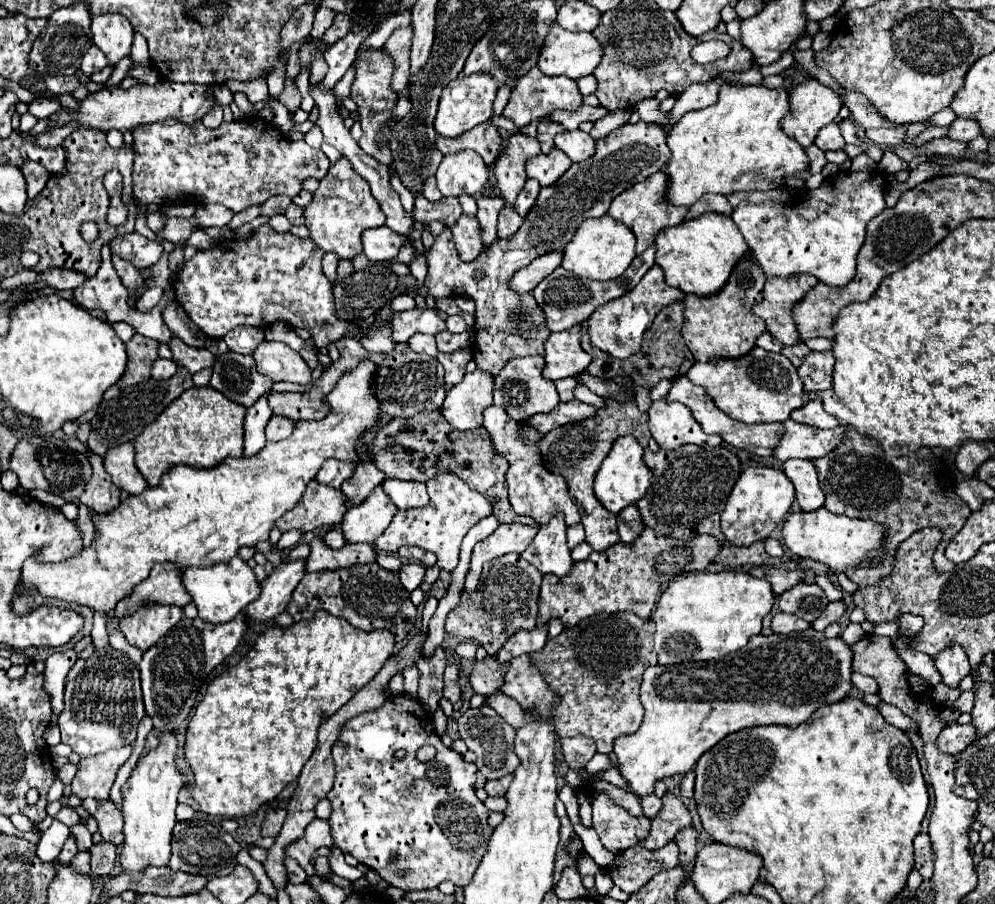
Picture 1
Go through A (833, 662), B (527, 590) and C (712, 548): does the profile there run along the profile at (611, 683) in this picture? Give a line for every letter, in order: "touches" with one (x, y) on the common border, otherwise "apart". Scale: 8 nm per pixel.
A: touches (641, 705)
B: apart
C: touches (610, 613)

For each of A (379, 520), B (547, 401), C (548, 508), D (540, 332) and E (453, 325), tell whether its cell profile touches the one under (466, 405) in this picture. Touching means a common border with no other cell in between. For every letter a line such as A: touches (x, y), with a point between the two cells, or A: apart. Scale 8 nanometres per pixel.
A: apart
B: touches (493, 389)
C: touches (482, 413)
D: touches (487, 371)
E: apart

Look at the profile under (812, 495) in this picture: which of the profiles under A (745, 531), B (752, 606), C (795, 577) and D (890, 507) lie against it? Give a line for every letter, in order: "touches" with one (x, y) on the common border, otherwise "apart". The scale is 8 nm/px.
A: touches (790, 480)
B: apart
C: apart
D: touches (818, 481)

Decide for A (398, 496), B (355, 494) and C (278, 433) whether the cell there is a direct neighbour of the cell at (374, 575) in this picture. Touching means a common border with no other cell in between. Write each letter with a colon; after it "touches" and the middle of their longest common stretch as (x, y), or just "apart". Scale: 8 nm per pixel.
A: apart
B: apart
C: apart

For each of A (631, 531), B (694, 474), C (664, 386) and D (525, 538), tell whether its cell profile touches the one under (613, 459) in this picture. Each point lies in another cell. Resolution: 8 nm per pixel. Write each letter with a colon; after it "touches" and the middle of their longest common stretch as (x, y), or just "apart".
A: touches (626, 507)
B: touches (650, 479)
C: apart
D: apart

